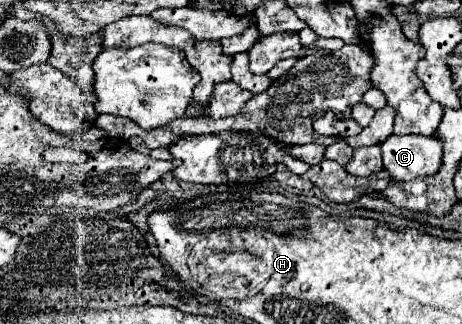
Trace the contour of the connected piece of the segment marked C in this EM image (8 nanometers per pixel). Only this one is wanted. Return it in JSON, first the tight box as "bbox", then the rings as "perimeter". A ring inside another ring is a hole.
{"bbox":[380,135,442,181],"perimeter":[[[390,135],[380,143],[384,169],[396,181],[412,181],[438,173],[442,165],[442,141],[424,135]]]}

